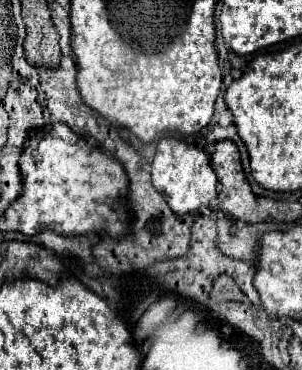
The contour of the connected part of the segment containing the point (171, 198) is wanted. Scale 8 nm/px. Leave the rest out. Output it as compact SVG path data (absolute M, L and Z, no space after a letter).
M161 139L157 143L157 155L151 163L151 181L159 193L165 195L165 201L175 209L175 213L195 215L201 207L207 207L213 199L217 199L219 181L211 167L211 159L203 149L187 145L181 139Z

